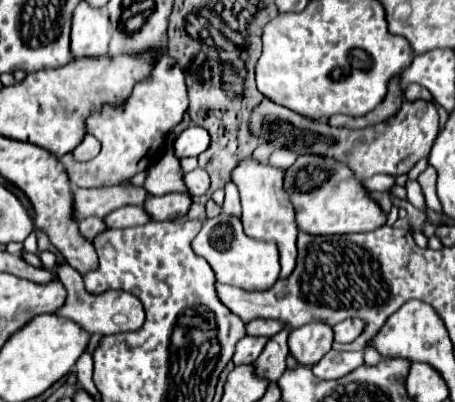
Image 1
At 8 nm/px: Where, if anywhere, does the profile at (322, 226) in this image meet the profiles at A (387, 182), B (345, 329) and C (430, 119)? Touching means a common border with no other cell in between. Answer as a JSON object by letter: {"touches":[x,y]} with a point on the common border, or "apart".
{"A":{"touches":[364,188]},"B":"apart","C":{"touches":[335,162]}}

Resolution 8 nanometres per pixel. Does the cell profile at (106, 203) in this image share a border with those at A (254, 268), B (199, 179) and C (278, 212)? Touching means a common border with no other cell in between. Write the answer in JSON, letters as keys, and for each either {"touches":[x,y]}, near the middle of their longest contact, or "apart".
{"A":"apart","B":"apart","C":"apart"}

